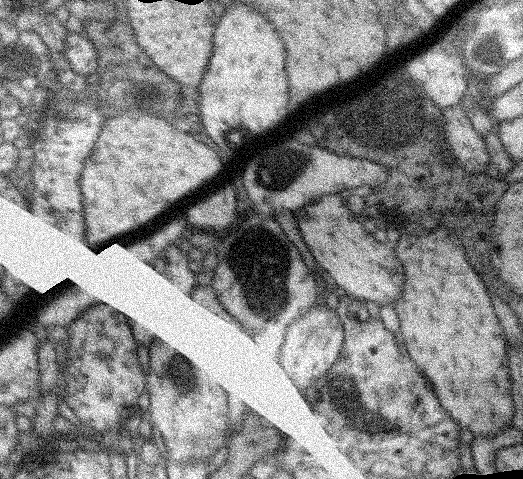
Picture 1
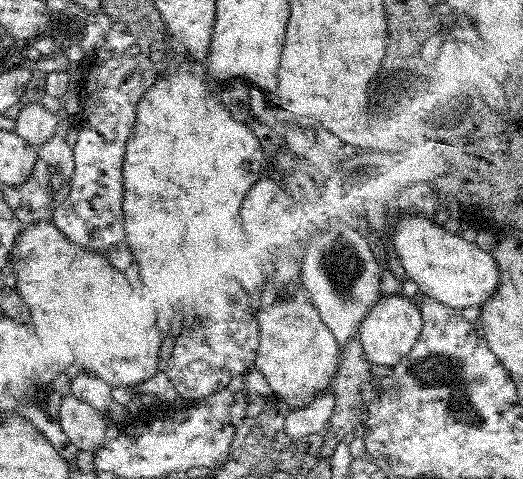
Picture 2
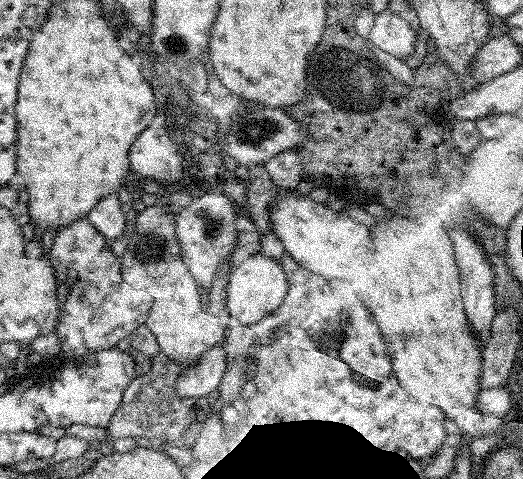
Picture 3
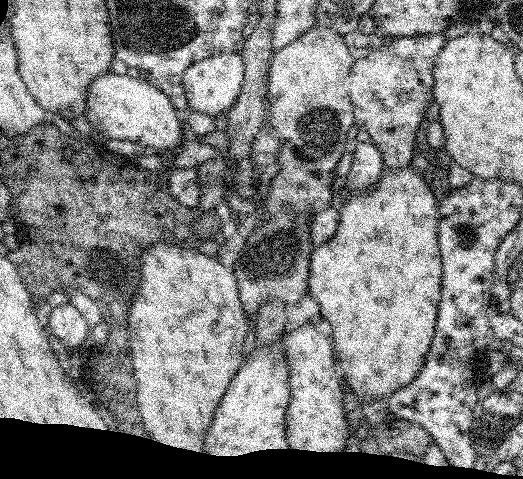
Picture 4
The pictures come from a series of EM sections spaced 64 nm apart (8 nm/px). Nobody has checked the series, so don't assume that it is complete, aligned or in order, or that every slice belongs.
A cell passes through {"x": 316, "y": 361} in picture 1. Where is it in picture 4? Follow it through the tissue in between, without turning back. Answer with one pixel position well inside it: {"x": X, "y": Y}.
{"x": 211, "y": 85}

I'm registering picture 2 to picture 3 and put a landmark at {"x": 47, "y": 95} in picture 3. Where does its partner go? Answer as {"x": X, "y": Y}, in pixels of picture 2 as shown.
{"x": 154, "y": 155}

